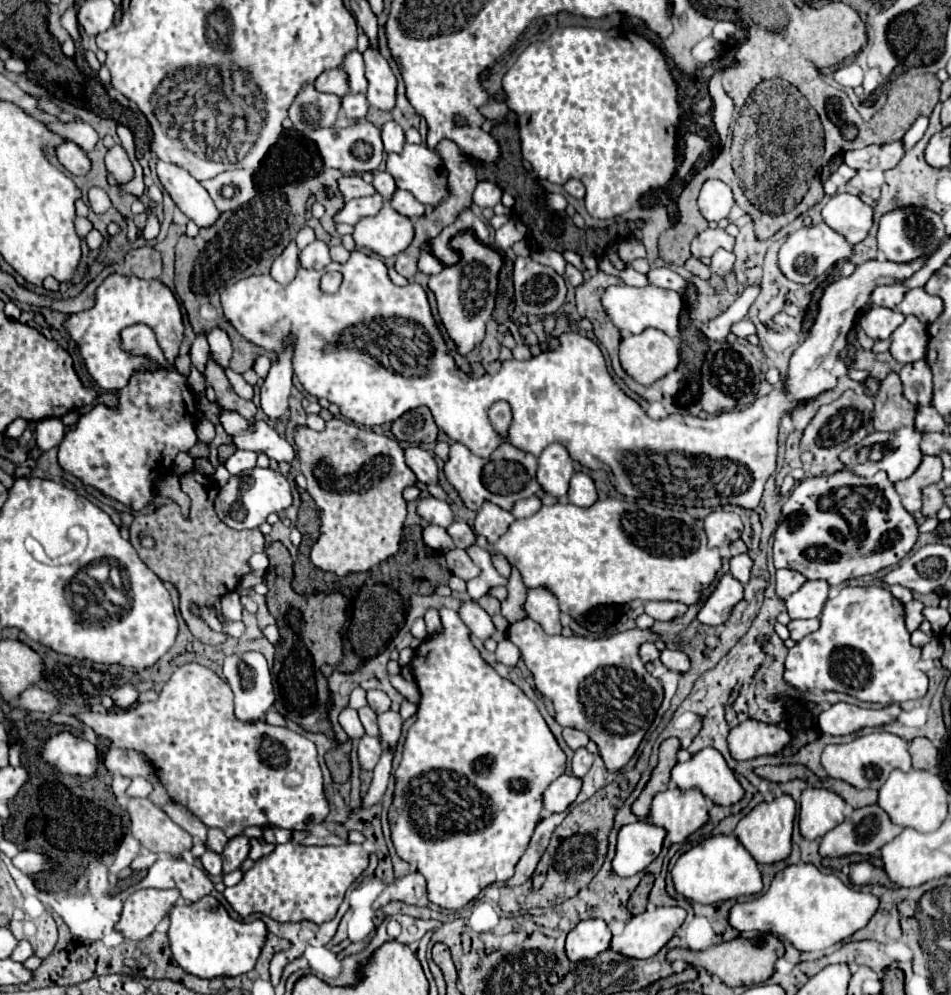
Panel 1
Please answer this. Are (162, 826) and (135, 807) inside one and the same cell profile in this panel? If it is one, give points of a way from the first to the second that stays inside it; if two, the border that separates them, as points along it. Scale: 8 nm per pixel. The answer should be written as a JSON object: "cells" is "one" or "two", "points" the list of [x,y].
{"cells":"one","points":[[148,817]]}

